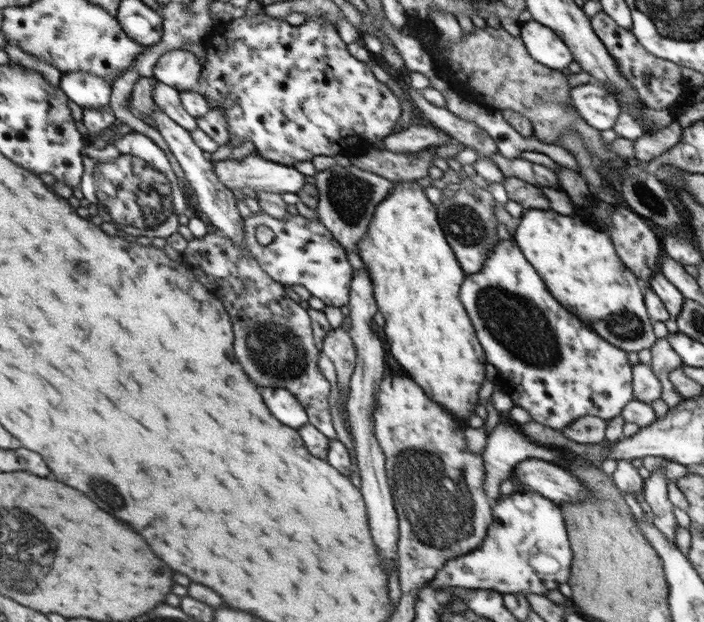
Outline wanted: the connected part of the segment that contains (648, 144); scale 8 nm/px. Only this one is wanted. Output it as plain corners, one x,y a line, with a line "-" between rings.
674,120
665,128
644,134
634,141
634,164
647,164
653,158
670,150
682,138
683,129
680,122

